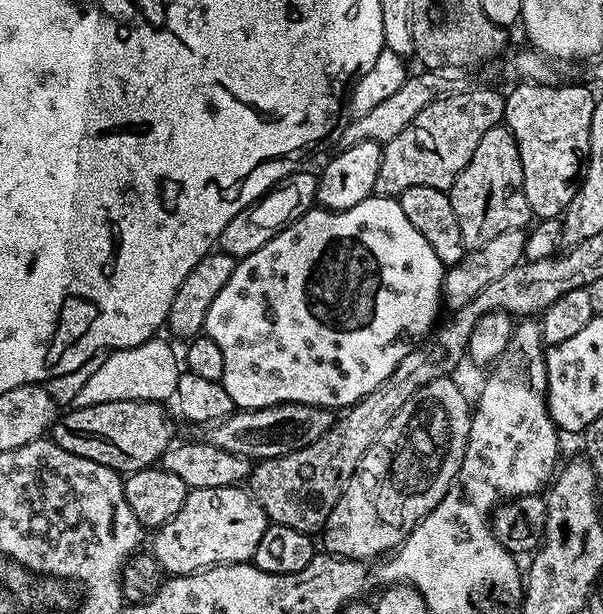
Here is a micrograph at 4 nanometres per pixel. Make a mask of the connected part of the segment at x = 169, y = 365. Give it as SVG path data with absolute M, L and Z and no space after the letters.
M157 336L134 348L111 351L108 359L103 362L102 368L83 385L75 400L75 405L93 406L94 404L110 404L118 400L167 403L167 398L171 399L178 388L182 362L177 351L175 354L171 344L163 342L162 338Z

